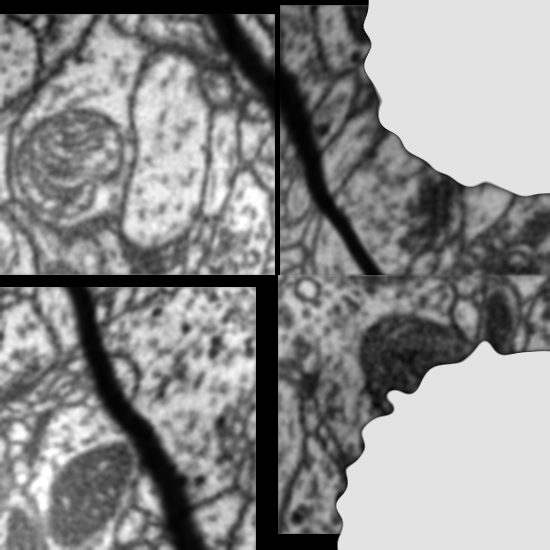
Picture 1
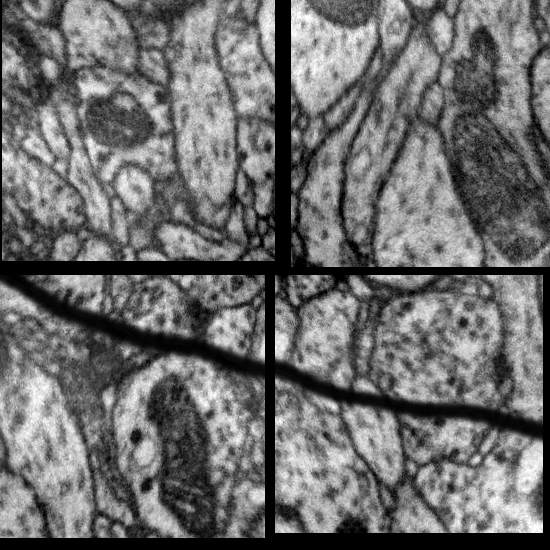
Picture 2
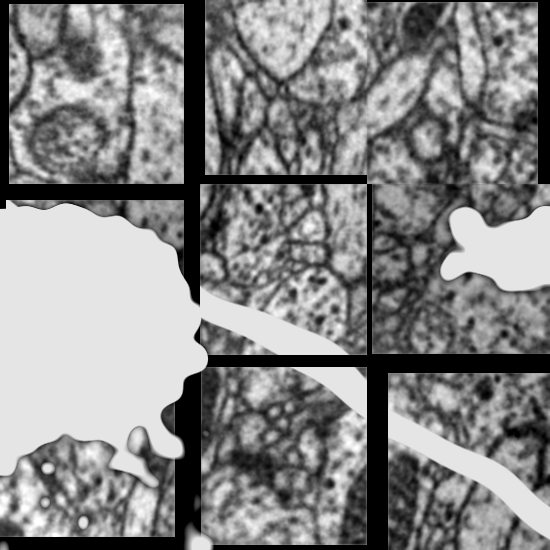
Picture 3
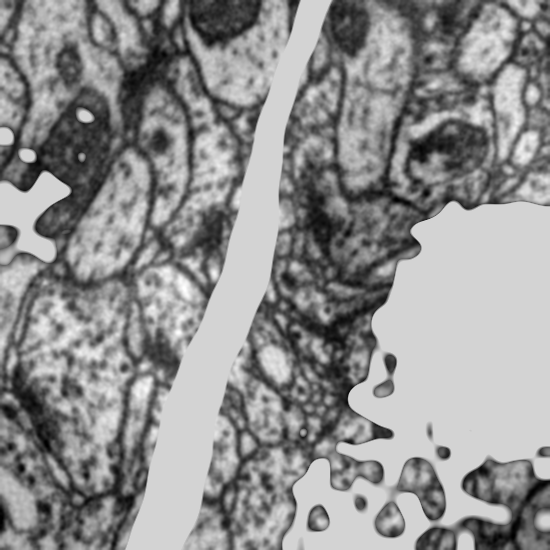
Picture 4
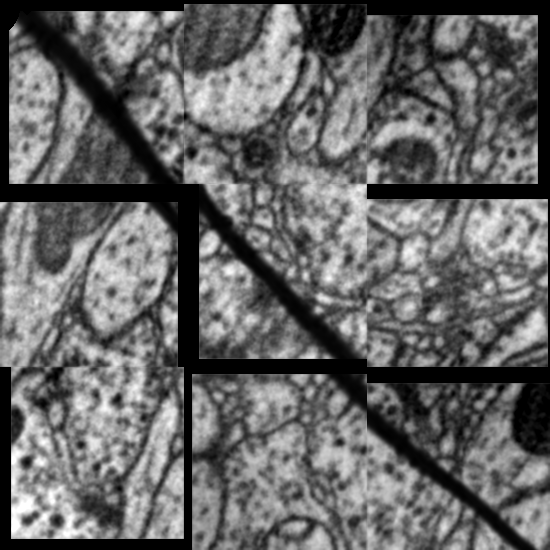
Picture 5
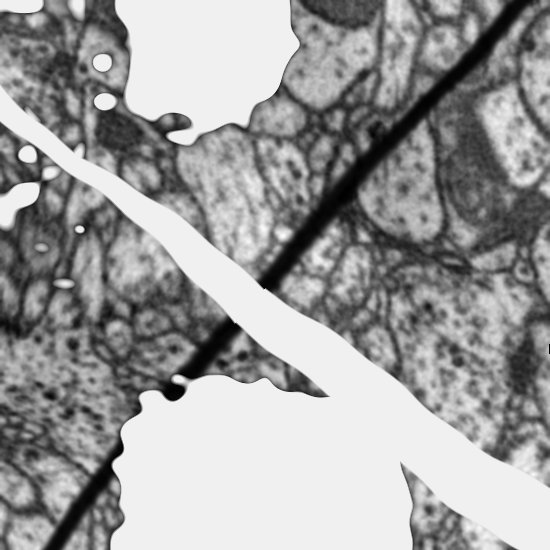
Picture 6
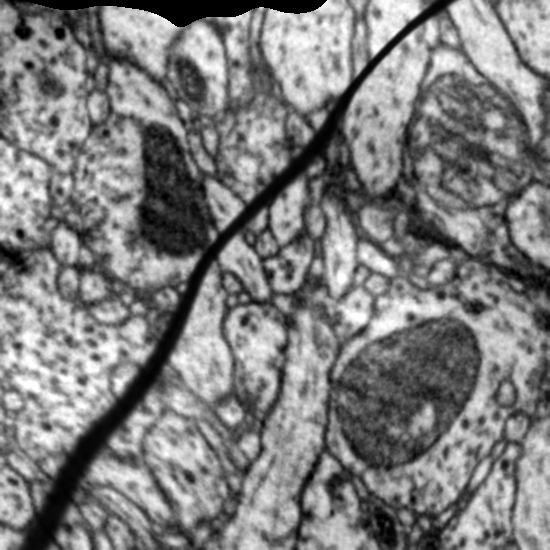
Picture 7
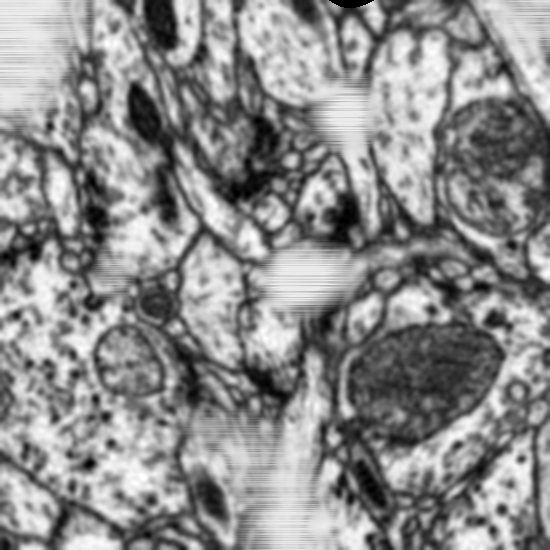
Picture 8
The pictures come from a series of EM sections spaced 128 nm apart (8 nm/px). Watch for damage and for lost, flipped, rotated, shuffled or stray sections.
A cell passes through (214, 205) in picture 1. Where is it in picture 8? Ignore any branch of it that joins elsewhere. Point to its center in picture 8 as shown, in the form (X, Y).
(364, 177)

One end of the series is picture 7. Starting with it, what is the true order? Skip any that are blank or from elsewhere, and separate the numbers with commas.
7, 8, 1, 3, 6, 2, 4, 5

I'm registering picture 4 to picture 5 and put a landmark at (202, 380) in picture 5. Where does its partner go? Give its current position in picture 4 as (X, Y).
(165, 367)

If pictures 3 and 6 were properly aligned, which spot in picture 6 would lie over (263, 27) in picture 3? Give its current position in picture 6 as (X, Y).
(340, 50)

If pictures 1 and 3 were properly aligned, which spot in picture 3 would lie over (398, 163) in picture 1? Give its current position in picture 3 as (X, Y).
(409, 136)

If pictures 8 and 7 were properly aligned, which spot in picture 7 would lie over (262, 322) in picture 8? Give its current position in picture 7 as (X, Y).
(248, 334)

